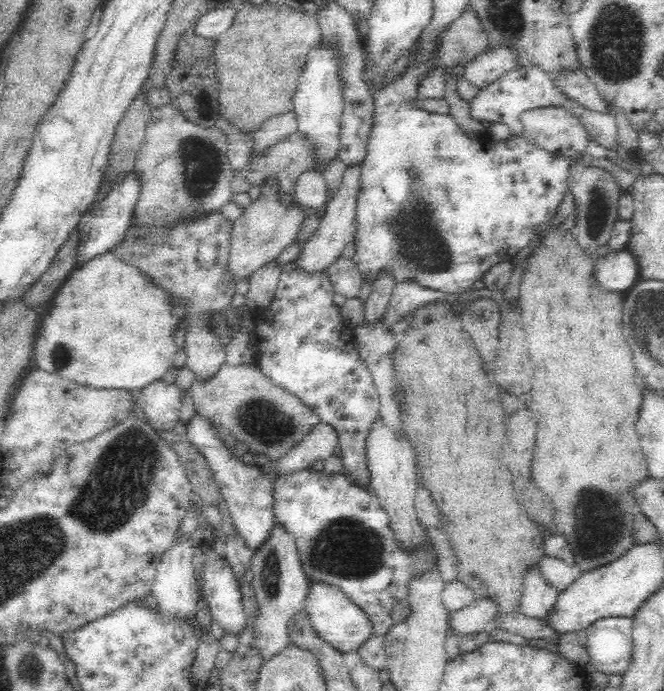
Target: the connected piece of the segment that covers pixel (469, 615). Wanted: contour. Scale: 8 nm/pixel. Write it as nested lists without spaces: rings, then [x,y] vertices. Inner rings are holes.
[[[475,599],[468,606],[449,613],[450,630],[459,637],[488,632],[495,620],[496,607],[490,599]]]

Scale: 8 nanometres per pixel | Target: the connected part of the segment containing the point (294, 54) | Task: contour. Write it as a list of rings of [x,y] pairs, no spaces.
[[[268,1],[261,7],[243,3],[232,26],[216,38],[213,50],[219,88],[218,117],[224,117],[236,131],[248,133],[269,118],[292,111],[298,78],[311,52],[322,44],[317,17]]]

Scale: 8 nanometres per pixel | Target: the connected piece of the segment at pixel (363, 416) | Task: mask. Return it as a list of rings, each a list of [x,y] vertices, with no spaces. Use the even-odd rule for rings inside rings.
[[[285,264],[281,266],[281,276],[277,286],[276,298],[272,302],[272,306],[268,309],[260,310],[253,314],[255,327],[250,332],[250,343],[254,345],[258,350],[258,361],[256,367],[268,378],[272,383],[276,384],[280,388],[288,391],[290,394],[296,395],[304,404],[307,404],[310,408],[314,409],[314,412],[319,414],[319,417],[324,422],[331,422],[338,431],[339,438],[339,450],[338,456],[342,460],[342,470],[346,472],[347,476],[353,480],[358,486],[368,490],[371,488],[372,475],[371,468],[368,464],[368,435],[371,431],[372,425],[379,416],[378,414],[378,393],[376,385],[374,384],[373,377],[371,376],[369,369],[362,361],[360,361],[360,353],[357,351],[356,345],[354,345],[353,339],[344,340],[342,338],[342,332],[344,332],[344,319],[340,317],[339,306],[333,302],[333,291],[328,276],[325,272],[318,276],[304,276],[300,272],[294,272],[291,264]]]

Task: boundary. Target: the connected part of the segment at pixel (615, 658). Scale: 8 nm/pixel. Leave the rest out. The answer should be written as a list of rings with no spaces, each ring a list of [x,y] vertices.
[[[604,616],[585,628],[589,662],[600,672],[624,674],[633,659],[633,616]]]

